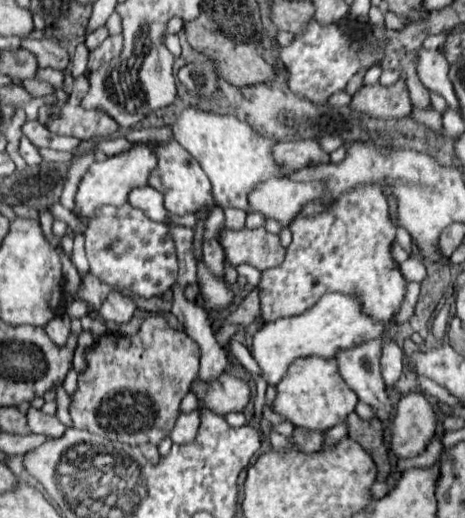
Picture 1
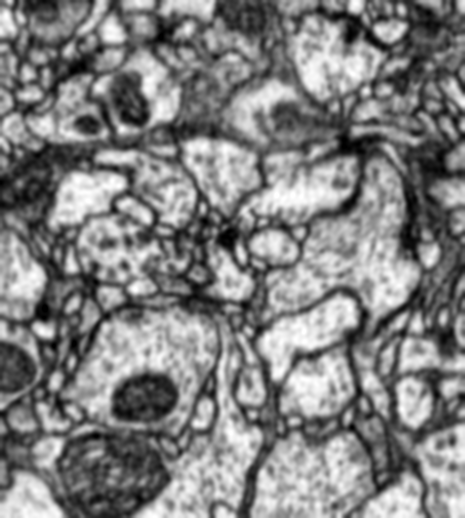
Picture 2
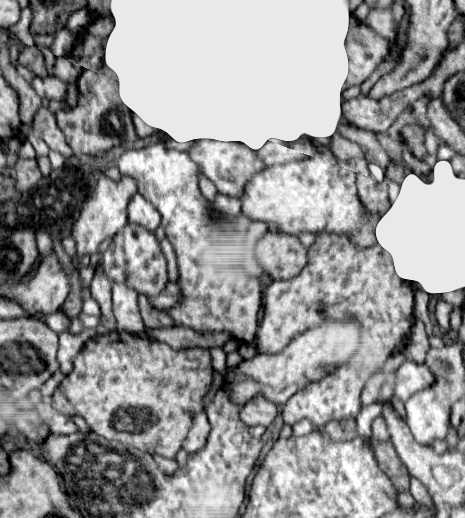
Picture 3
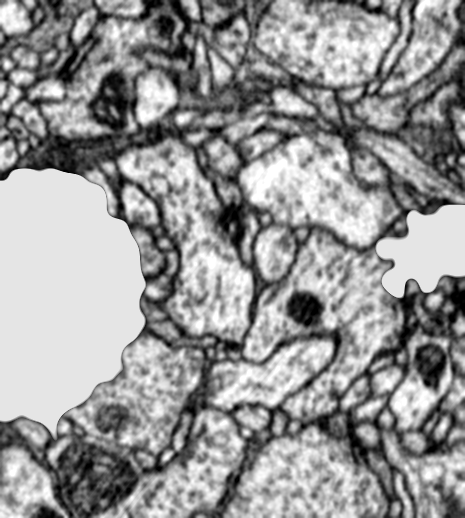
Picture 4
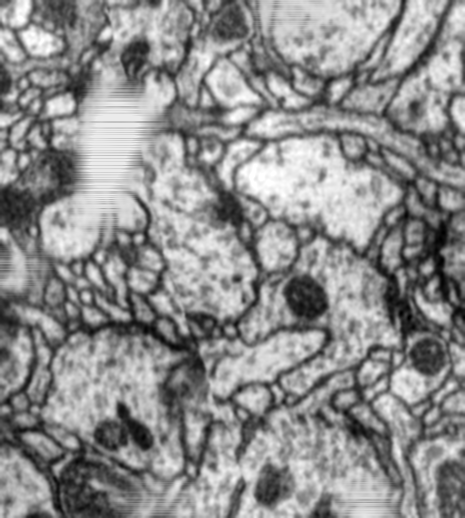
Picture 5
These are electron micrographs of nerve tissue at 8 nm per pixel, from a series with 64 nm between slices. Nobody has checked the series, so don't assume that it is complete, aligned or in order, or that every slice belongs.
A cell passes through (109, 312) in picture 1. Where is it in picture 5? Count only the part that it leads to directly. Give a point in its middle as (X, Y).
(113, 271)

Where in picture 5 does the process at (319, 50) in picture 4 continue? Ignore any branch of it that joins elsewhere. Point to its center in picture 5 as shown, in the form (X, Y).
(331, 28)

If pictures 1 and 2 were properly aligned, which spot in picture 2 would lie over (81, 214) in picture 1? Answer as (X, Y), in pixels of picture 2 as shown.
(67, 219)

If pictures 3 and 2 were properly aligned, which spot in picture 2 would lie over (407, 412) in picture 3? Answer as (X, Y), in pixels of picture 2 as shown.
(398, 392)

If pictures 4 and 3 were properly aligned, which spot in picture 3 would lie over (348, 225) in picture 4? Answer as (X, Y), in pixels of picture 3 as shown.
(354, 232)

